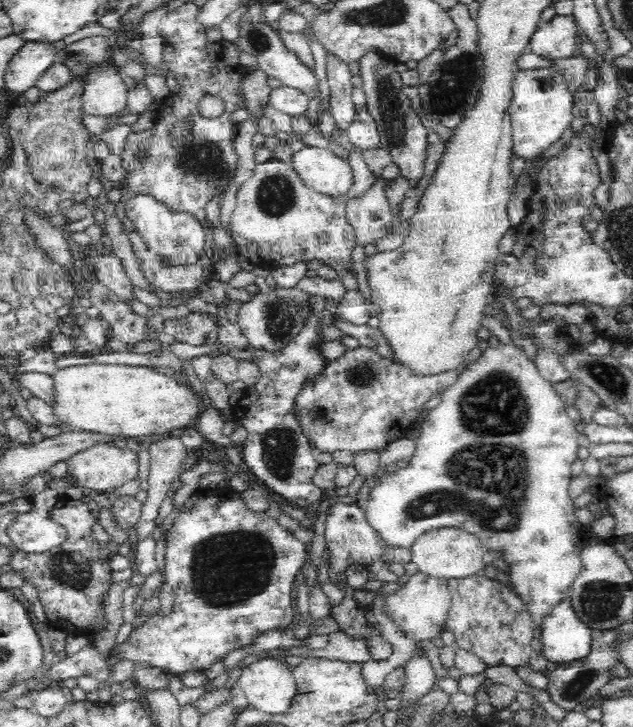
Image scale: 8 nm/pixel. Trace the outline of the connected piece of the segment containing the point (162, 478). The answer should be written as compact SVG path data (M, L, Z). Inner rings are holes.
M165 434L149 437L146 440L146 445L150 449L150 470L147 482L149 483L146 490L146 500L141 505L141 514L138 522L135 524L133 530L136 536L136 542L144 542L146 538L152 537L152 532L156 528L156 518L158 518L158 510L165 502L171 498L171 484L172 480L179 476L179 470L182 469L184 460L189 457L188 449L182 444L180 437L175 434Z

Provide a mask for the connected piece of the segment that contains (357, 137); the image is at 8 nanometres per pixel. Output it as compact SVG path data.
M358 108L353 123L347 130L349 141L363 150L381 146L379 128L376 119L366 108Z

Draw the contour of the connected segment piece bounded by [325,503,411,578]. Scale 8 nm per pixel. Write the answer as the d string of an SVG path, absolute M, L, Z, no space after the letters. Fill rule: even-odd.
M336 503L330 508L325 520L325 538L330 550L329 576L334 578L336 572L344 572L351 564L371 565L384 562L386 566L396 562L411 561L411 550L404 547L390 546L368 522L366 506L360 504L345 505Z

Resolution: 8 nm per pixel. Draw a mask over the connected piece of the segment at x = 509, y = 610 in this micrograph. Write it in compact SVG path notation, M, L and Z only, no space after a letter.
M476 573L466 578L447 579L451 594L451 606L445 620L446 630L453 632L460 650L468 651L478 657L486 666L506 665L515 668L529 662L532 651L530 641L534 635L535 623L528 617L524 603L512 593L508 585L495 578L489 579L483 573Z

